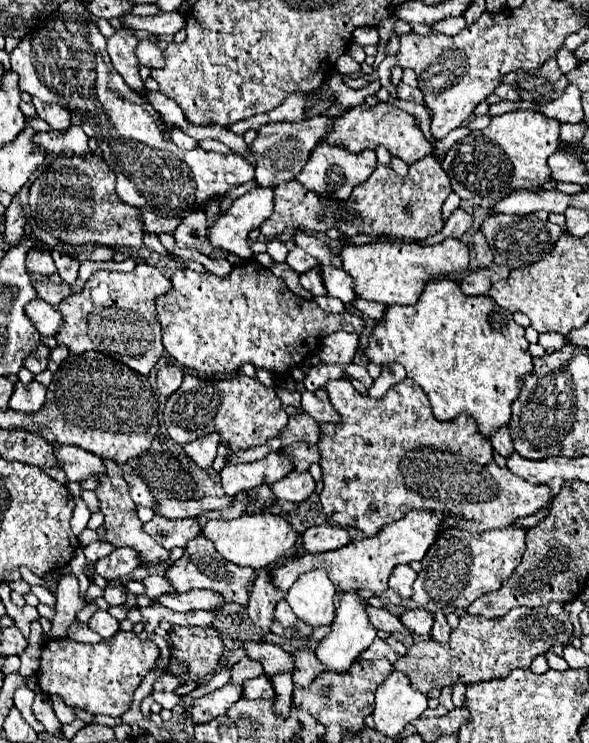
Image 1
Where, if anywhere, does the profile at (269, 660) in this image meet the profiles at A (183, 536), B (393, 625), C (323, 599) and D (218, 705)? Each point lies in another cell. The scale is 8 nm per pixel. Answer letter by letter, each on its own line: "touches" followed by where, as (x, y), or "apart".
A: apart
B: apart
C: apart
D: apart

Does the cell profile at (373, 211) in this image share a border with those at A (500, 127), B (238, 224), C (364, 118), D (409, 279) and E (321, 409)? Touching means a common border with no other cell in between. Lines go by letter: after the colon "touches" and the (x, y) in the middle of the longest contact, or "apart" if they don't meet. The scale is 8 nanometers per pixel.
A: touches (447, 176)
B: touches (272, 209)
C: touches (420, 159)
D: touches (394, 241)
E: apart

